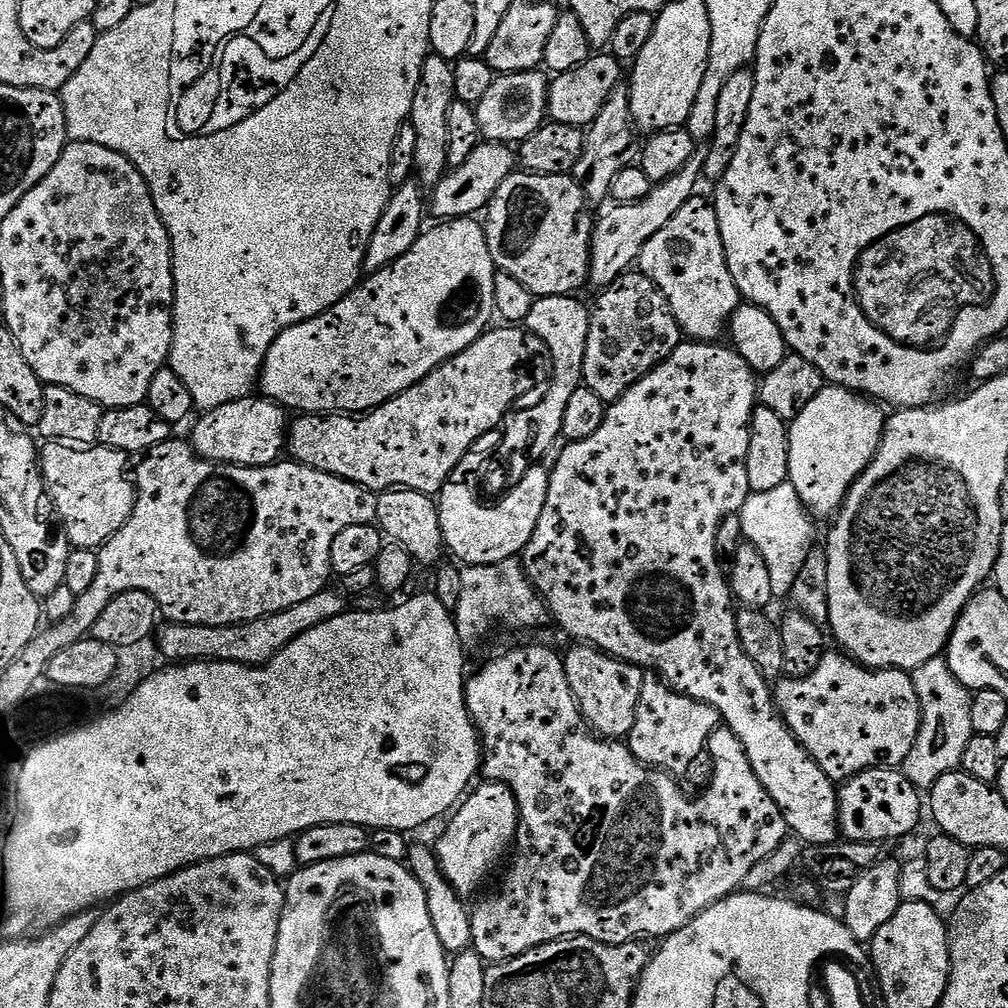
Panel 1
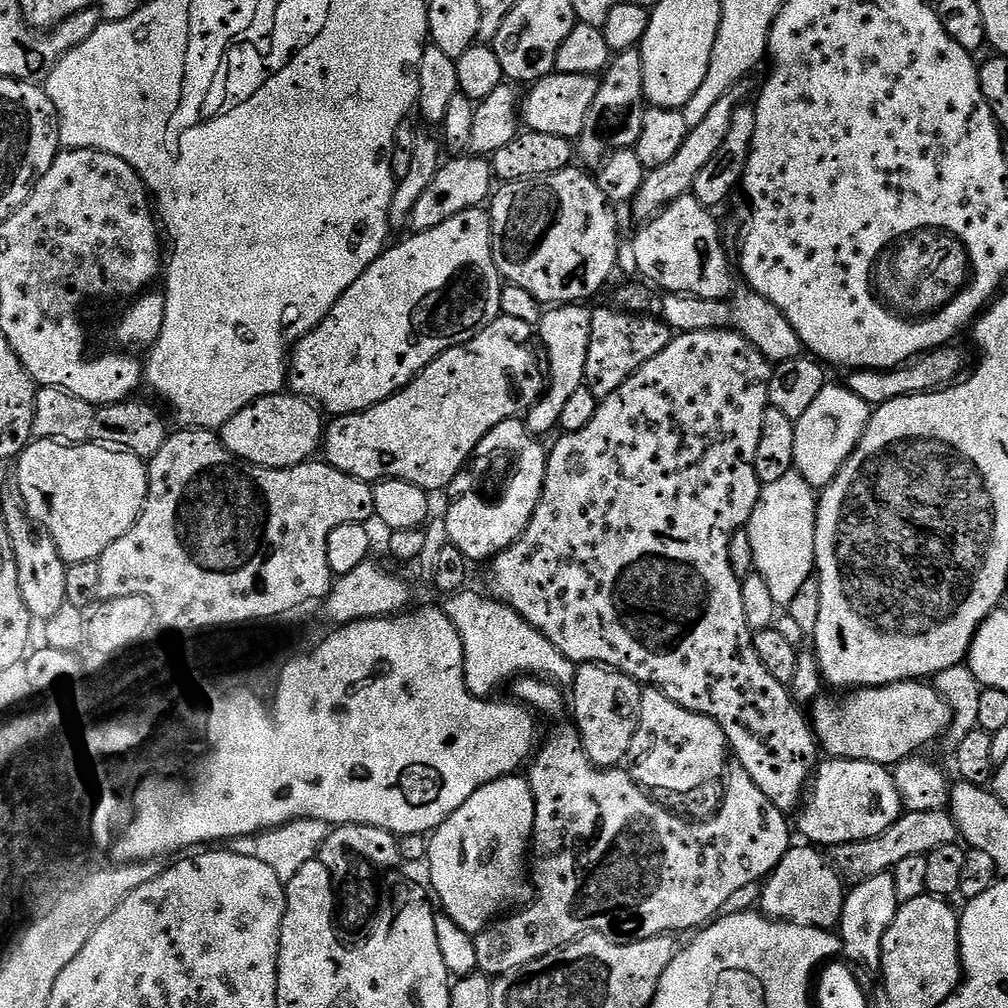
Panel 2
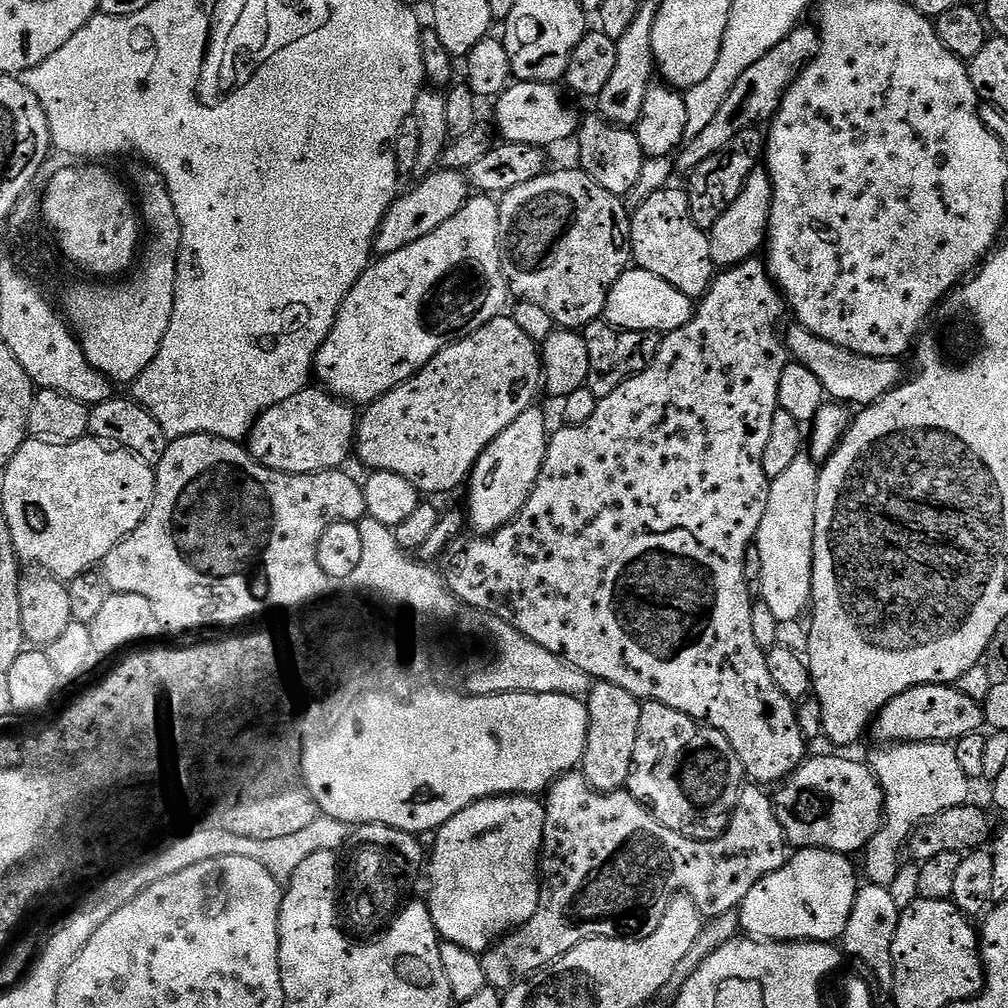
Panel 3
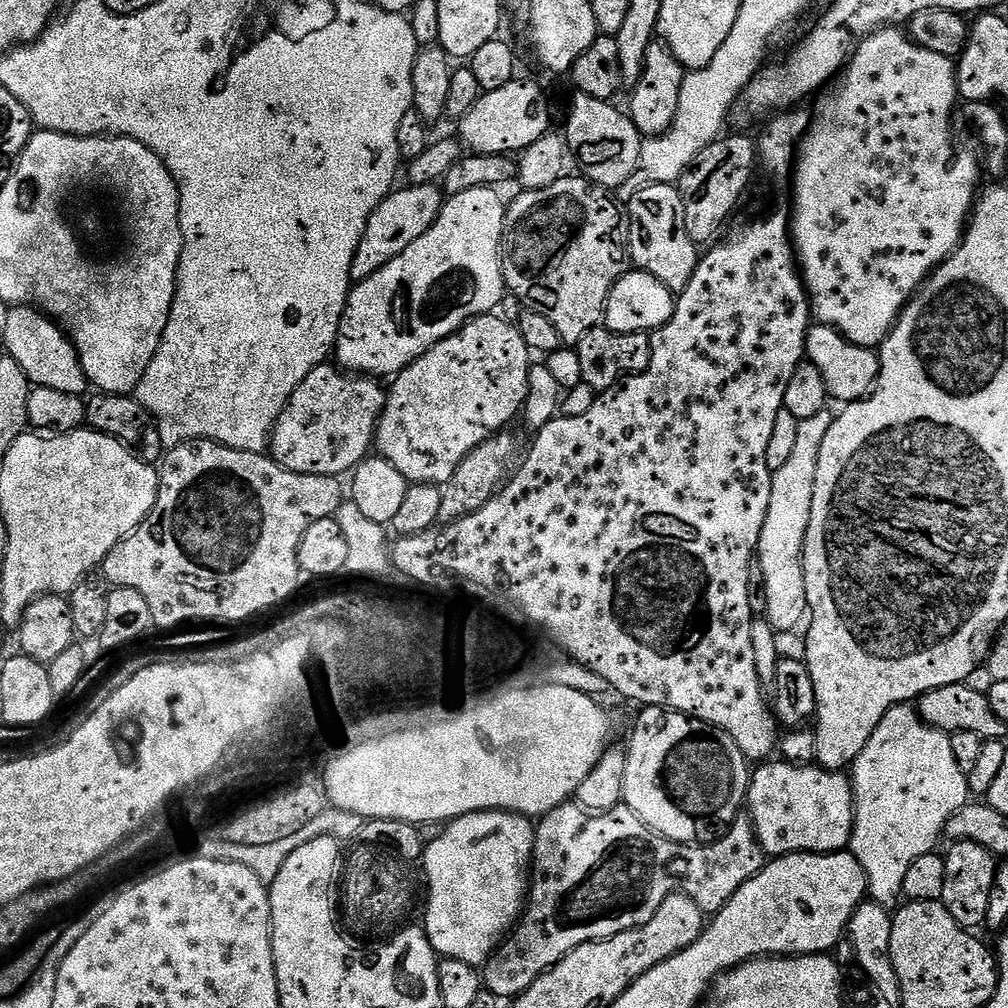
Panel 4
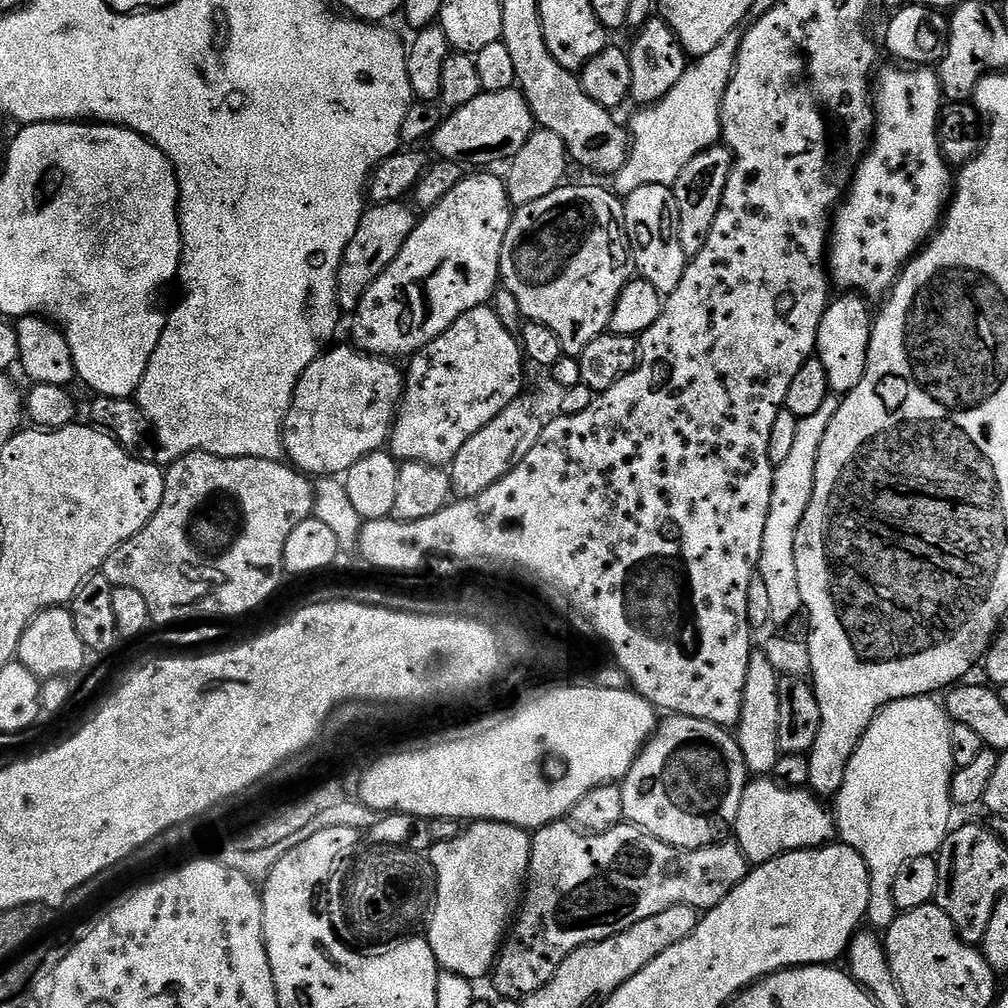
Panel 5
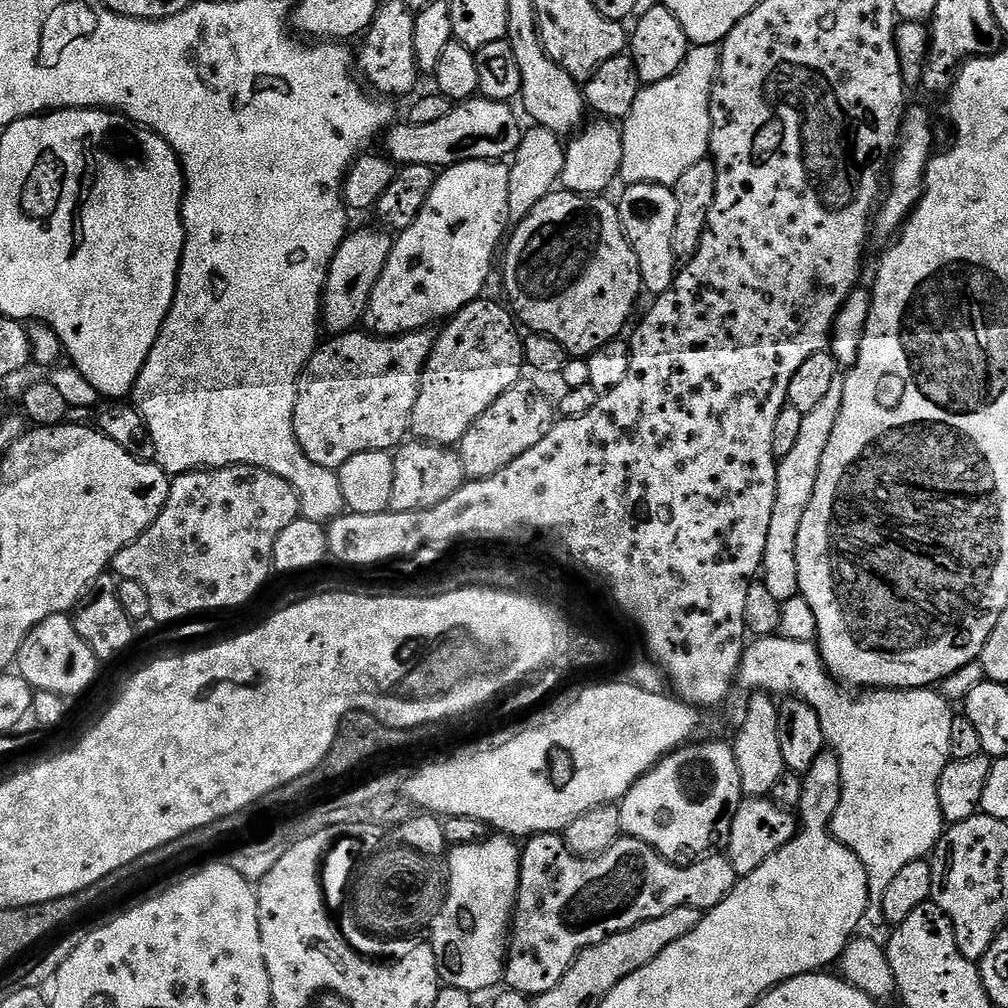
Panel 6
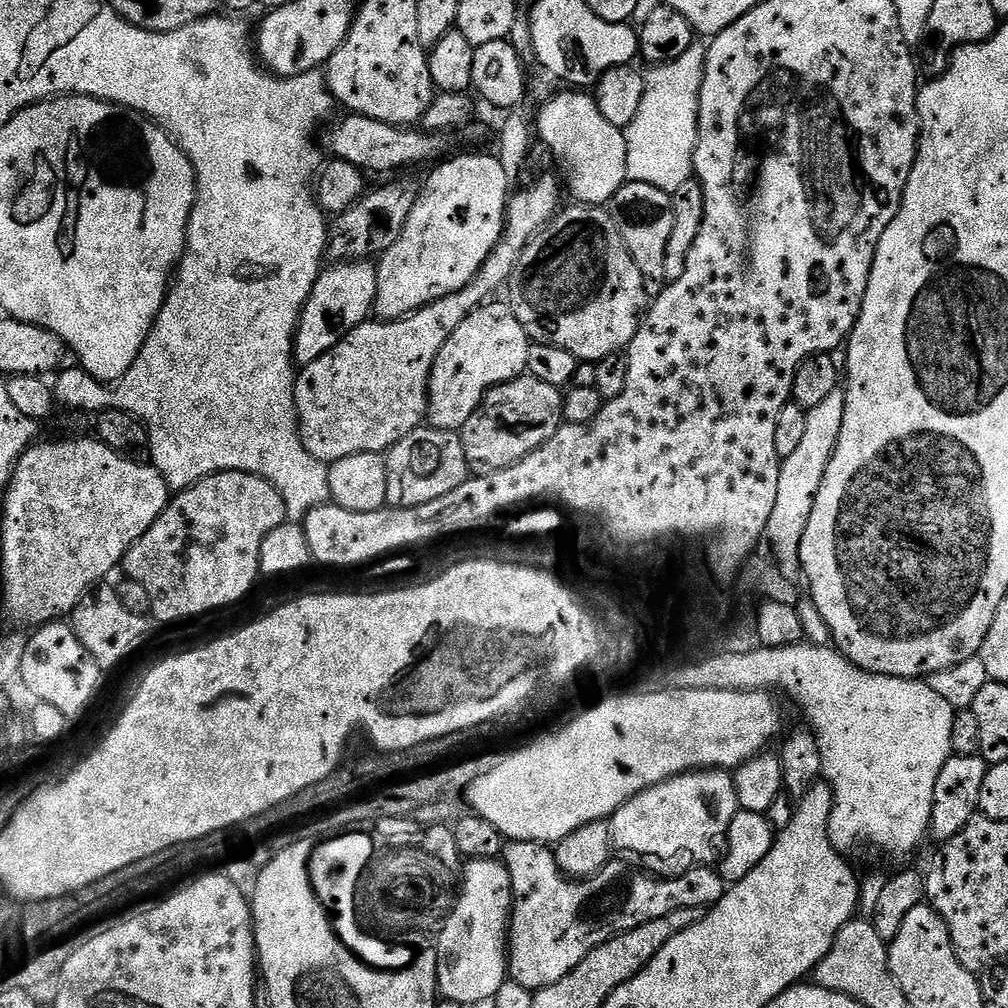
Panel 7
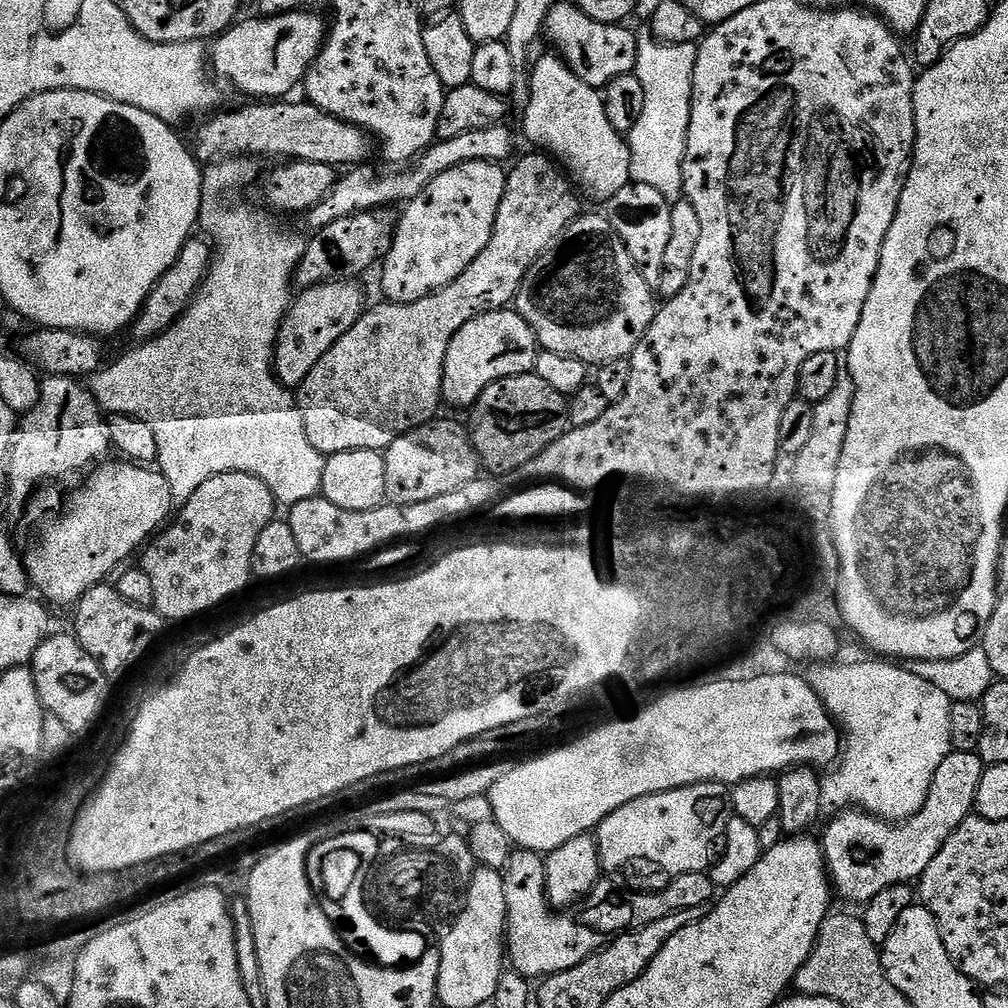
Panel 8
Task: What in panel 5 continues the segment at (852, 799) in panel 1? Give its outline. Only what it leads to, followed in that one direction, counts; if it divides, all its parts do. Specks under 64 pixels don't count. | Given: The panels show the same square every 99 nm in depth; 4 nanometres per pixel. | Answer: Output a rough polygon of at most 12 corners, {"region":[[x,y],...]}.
{"region":[[744,788],[734,843],[749,865],[837,839],[808,788]]}

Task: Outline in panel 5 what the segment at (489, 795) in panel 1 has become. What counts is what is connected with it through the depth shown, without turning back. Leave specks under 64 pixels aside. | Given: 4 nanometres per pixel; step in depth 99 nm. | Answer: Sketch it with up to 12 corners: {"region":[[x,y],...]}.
{"region":[[493,820],[433,843],[426,939],[443,971],[493,971],[532,838]]}

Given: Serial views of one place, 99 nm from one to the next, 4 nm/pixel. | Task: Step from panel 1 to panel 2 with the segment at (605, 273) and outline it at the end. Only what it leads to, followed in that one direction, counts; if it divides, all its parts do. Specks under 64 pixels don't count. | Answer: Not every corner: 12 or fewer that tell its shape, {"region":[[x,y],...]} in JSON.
{"region":[[727,92],[670,162],[645,175],[630,209],[640,222],[691,193],[742,100]]}

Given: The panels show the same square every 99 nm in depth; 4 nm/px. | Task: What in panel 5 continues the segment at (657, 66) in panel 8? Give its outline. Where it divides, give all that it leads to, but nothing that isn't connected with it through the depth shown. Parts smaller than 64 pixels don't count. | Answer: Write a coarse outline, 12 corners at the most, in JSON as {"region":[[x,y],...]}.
{"region":[[742,40],[695,57],[632,116],[614,191],[675,185],[721,139]]}

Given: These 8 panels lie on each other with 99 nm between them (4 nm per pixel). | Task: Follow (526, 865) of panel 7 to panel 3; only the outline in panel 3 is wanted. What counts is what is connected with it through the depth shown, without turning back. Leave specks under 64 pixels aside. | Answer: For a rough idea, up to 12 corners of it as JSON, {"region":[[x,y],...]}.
{"region":[[579,771],[546,789],[540,901],[480,956],[507,990],[594,936],[647,934],[670,894],[739,909],[784,865],[741,787],[717,840]]}

